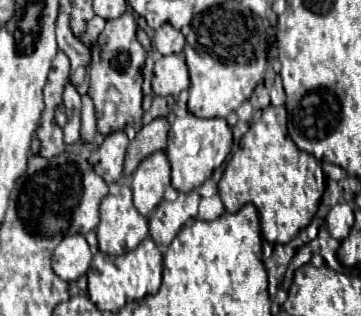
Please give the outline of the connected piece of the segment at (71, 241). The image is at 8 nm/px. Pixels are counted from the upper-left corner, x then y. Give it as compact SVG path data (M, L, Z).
M82 234L66 236L52 256L52 270L66 282L74 282L90 268L92 254Z

